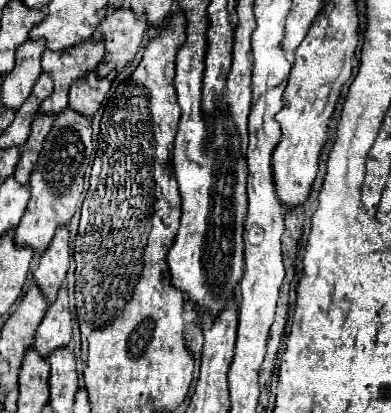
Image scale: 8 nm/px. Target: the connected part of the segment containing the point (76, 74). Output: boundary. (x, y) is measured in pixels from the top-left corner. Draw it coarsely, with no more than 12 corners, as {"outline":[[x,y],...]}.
{"outline":[[82,42],[64,52],[44,52],[42,72],[54,94],[40,114],[68,108],[68,90],[98,68],[102,42]]}

